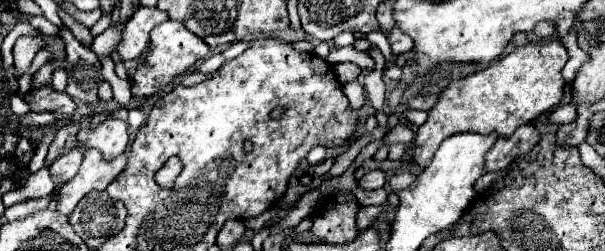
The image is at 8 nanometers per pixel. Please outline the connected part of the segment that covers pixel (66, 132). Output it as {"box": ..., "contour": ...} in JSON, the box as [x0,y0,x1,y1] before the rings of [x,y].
{"box":[45,122,81,166],"contour":[[[69,122],[69,124],[65,124],[65,126],[59,128],[59,132],[57,132],[57,136],[55,136],[55,140],[53,140],[51,148],[49,148],[49,154],[45,158],[45,166],[49,166],[63,150],[69,150],[69,148],[73,148],[77,144],[75,134],[79,130],[79,124],[81,122]]]}

